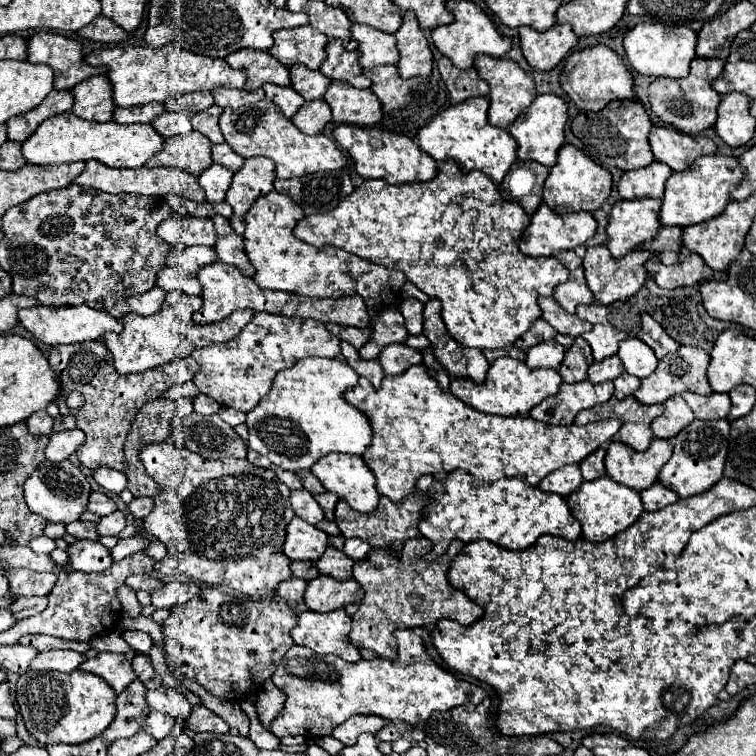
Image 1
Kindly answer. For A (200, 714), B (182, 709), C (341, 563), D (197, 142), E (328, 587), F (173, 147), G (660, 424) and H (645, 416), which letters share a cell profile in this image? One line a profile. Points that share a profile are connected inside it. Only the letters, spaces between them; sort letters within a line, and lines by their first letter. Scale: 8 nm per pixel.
A
B
C
D F
E
G
H

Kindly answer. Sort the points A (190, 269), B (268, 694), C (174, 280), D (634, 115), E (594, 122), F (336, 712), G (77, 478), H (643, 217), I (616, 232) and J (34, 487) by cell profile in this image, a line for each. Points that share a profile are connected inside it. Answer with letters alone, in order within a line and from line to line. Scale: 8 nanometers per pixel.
A C
B
D E
F
G J
H I

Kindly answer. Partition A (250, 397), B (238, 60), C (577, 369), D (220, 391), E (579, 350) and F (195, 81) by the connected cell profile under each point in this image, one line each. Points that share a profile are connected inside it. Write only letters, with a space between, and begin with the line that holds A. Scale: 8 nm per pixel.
A D
B
C E
F

